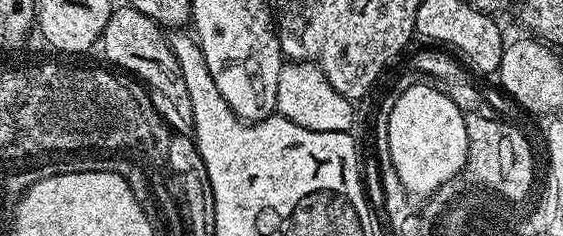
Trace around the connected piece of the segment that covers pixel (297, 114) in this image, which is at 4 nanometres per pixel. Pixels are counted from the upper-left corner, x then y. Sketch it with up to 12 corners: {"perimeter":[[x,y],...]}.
{"perimeter":[[286,62],[277,115],[317,132],[350,132],[355,105],[317,64]]}

